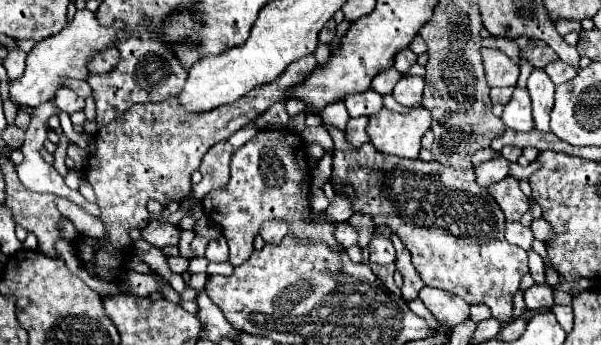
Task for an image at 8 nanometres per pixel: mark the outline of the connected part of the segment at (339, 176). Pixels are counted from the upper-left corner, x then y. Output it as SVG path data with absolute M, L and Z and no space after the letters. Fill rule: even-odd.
M332 124L324 126L334 140L334 192L344 194L344 184L350 184L354 188L354 212L372 216L374 226L390 226L392 234L396 234L410 250L412 264L426 286L458 294L468 304L486 304L496 320L508 320L512 316L512 298L518 292L522 276L528 274L528 256L526 250L508 244L508 240L504 238L506 218L500 212L496 200L492 200L492 196L488 194L488 190L476 182L474 166L454 168L436 162L422 162L418 158L412 160L390 156L376 150L370 142L366 142L362 148L354 148L346 140L344 130Z

